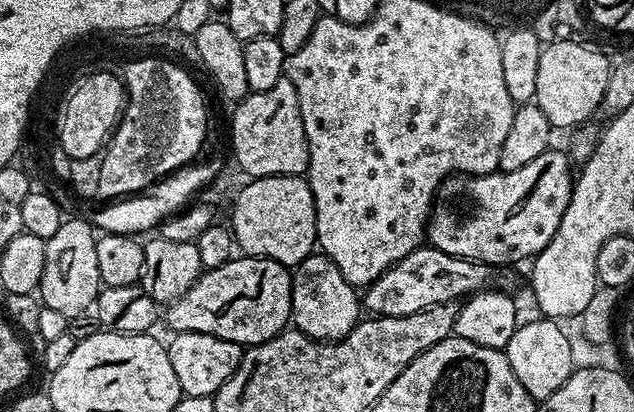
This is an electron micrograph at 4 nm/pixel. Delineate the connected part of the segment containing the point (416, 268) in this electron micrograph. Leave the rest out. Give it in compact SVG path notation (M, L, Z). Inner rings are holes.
M421 246L415 248L410 254L406 254L406 258L402 258L397 264L391 264L374 283L365 289L364 306L367 311L368 309L372 310L371 313L376 316L414 314L442 302L459 301L461 298L472 296L473 293L485 291L491 285L488 283L492 280L492 272L493 269L487 264L480 264L476 260L463 260L431 246Z

